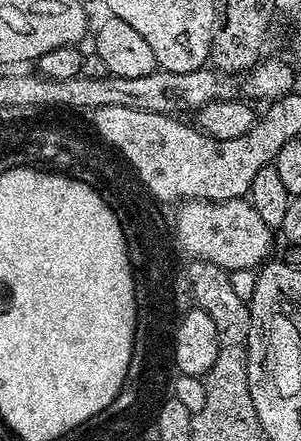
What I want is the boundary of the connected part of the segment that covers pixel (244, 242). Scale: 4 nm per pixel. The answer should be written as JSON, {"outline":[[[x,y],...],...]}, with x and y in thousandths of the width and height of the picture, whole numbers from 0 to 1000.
{"outline":[[[774,449],[764,456],[711,458],[698,467],[645,463],[598,485],[598,535],[611,560],[651,578],[731,594],[748,615],[834,612],[867,605],[890,587],[904,562],[907,519],[867,499],[821,451]]]}

